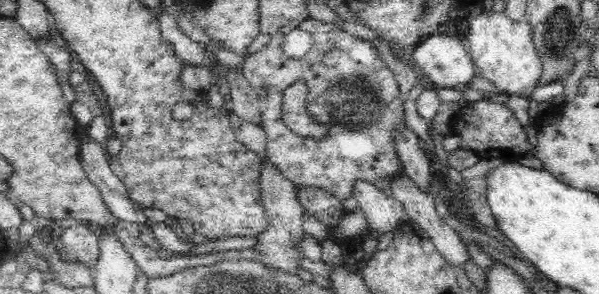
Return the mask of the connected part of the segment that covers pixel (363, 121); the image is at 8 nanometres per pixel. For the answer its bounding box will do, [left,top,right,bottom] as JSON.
[242,18,405,200]

